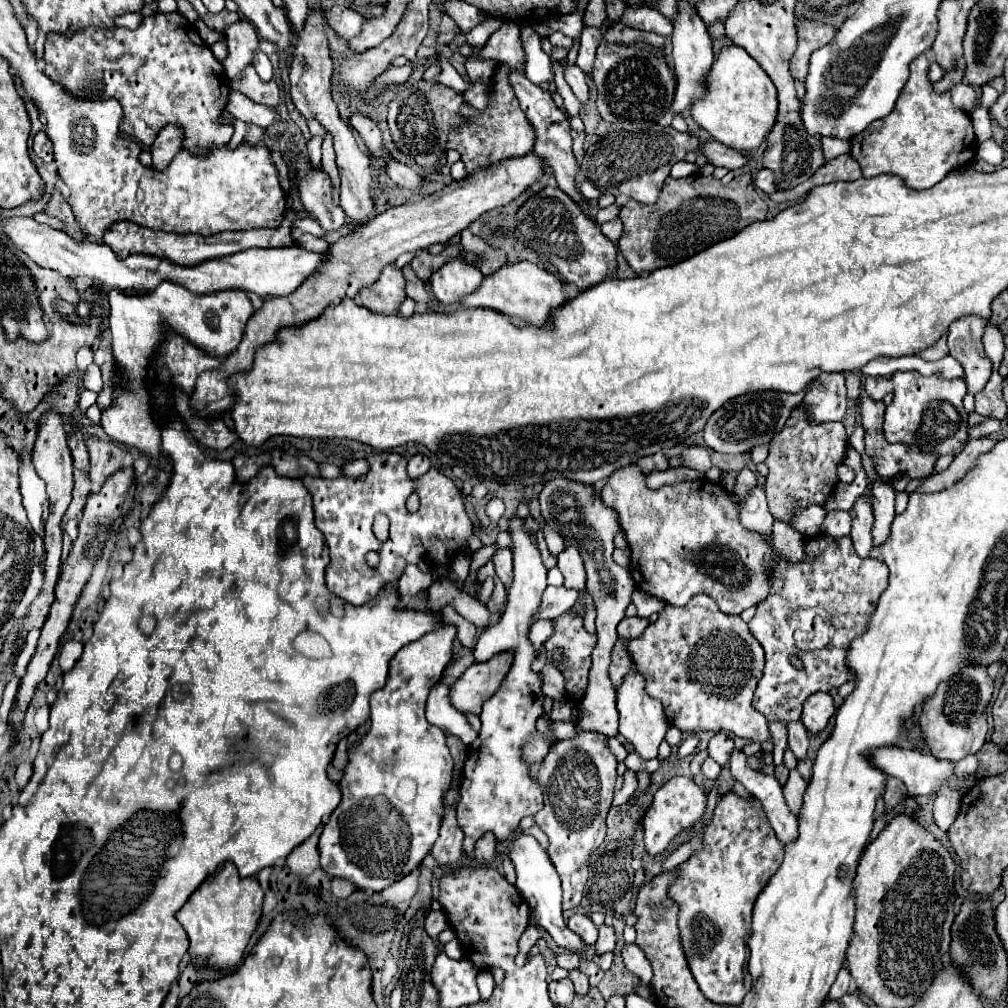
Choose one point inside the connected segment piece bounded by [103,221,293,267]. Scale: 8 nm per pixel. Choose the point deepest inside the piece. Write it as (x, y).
(125, 238)

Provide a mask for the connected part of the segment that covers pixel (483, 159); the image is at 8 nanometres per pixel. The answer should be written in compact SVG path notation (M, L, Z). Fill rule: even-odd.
M507 65L497 67L495 77L493 77L493 87L491 87L491 105L487 111L477 111L471 107L463 107L463 115L471 117L471 123L463 125L459 131L451 133L451 139L447 143L447 150L443 153L439 167L436 170L425 169L425 174L432 174L441 172L446 165L446 153L448 150L453 149L461 153L461 161L467 167L467 173L475 173L477 169L487 169L491 165L497 165L505 159L513 159L513 157L523 157L527 153L533 151L533 143L535 143L535 135L533 129L527 121L527 117L523 115L519 101L509 85L507 79Z

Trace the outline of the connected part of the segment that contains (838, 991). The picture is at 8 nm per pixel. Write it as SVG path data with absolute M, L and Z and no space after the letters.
M843 963L843 967L841 967L841 971L839 971L839 975L837 975L837 979L835 979L835 983L833 983L831 991L829 991L829 999L843 997L847 993L847 989L849 989L849 981L851 981L851 973L847 971L847 965Z

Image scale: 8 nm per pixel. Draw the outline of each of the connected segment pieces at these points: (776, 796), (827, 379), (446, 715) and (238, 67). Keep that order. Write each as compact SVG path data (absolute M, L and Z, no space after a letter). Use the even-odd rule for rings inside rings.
M733 749L729 769L735 781L743 783L743 787L761 801L763 811L775 831L775 835L787 843L797 835L797 817L787 809L781 785L773 775L765 775L747 765L747 755L741 749Z
M843 373L819 375L801 403L807 419L813 423L841 421L847 411L847 387Z
M438 683L431 693L429 693L429 701L427 701L427 709L429 709L429 723L437 725L443 731L449 731L451 735L459 737L466 746L471 745L471 741L477 738L477 731L469 725L467 717L463 713L459 713L447 697L447 685Z
M237 21L227 27L225 37L229 41L229 55L223 59L223 67L229 79L239 77L253 61L259 47L259 37L249 21Z

